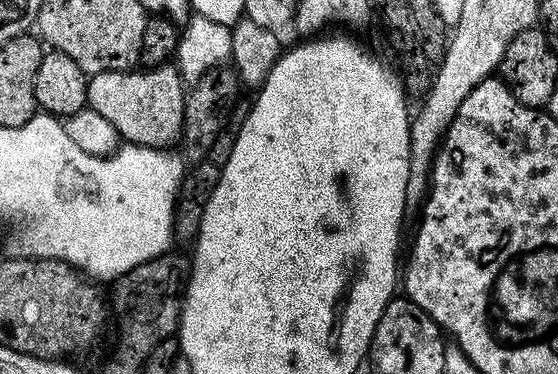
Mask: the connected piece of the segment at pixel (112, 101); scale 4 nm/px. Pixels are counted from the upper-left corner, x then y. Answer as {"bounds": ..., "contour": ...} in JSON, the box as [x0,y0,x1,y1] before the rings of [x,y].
{"bounds":[88,62,186,148],"contour":[[[169,62],[157,68],[126,72],[97,72],[88,76],[88,103],[114,130],[121,141],[145,144],[147,148],[175,145],[184,125],[184,98],[186,84],[177,65]]]}

